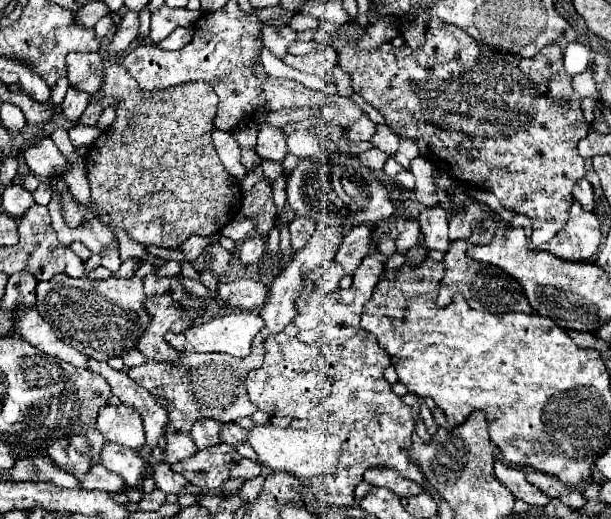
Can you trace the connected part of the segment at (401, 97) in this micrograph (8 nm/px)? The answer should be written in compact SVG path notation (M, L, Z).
M431 19L429 21L429 27L427 27L427 33L425 33L425 45L421 45L419 49L411 49L407 45L403 47L393 47L391 43L383 43L381 47L377 49L371 49L371 51L363 51L359 49L357 45L357 39L349 39L349 37L337 37L333 41L333 47L337 51L337 57L339 57L339 63L343 65L343 69L353 77L353 89L355 93L359 93L367 103L371 103L385 119L387 119L387 125L401 137L411 137L419 151L421 151L421 157L427 157L435 167L439 167L441 171L449 173L453 179L457 181L463 181L465 185L469 187L477 187L477 189L485 189L485 191L491 191L495 193L495 197L501 201L501 205L505 209L513 209L515 213L525 213L531 217L533 221L533 235L531 235L531 241L533 245L543 245L545 241L549 241L559 229L563 229L563 221L567 219L567 209L571 207L571 201L573 201L573 195L571 195L571 189L573 185L585 175L585 163L583 159L579 157L577 153L577 143L589 133L591 125L589 121L585 119L583 111L581 111L581 99L575 95L573 87L571 87L571 75L565 71L563 67L563 51L559 45L545 45L535 57L531 59L523 59L519 55L511 55L507 51L501 51L501 49L495 49L495 47L489 47L489 45L479 45L473 37L469 37L467 33L463 33L461 29L457 27L449 27L447 23L441 23L441 21L435 21Z

